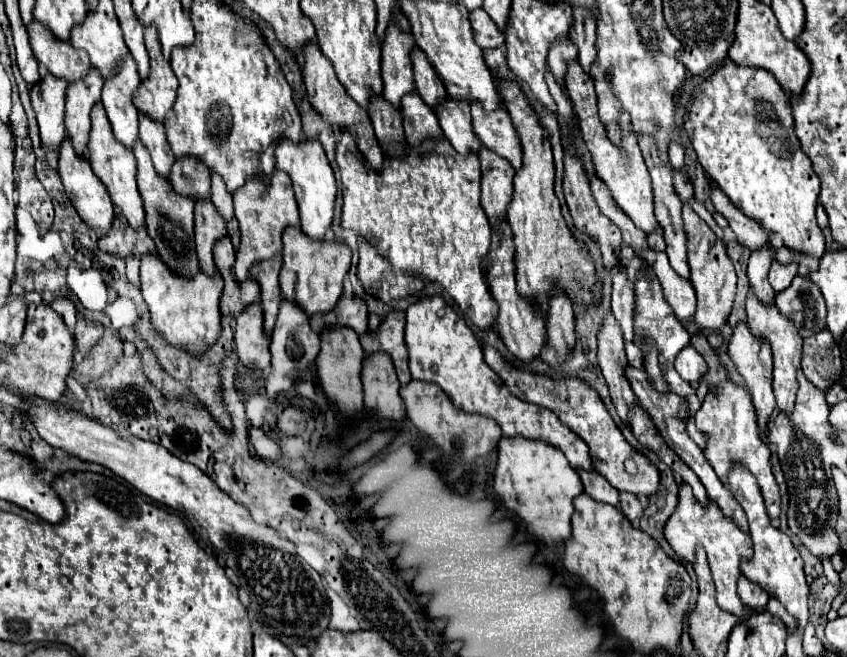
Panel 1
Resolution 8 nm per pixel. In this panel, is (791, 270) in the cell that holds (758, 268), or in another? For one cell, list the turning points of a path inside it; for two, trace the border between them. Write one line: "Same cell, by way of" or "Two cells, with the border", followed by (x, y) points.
Two cells, with the border (773, 260), (768, 273), (768, 281), (769, 284), (772, 286), (772, 289), (776, 293)

